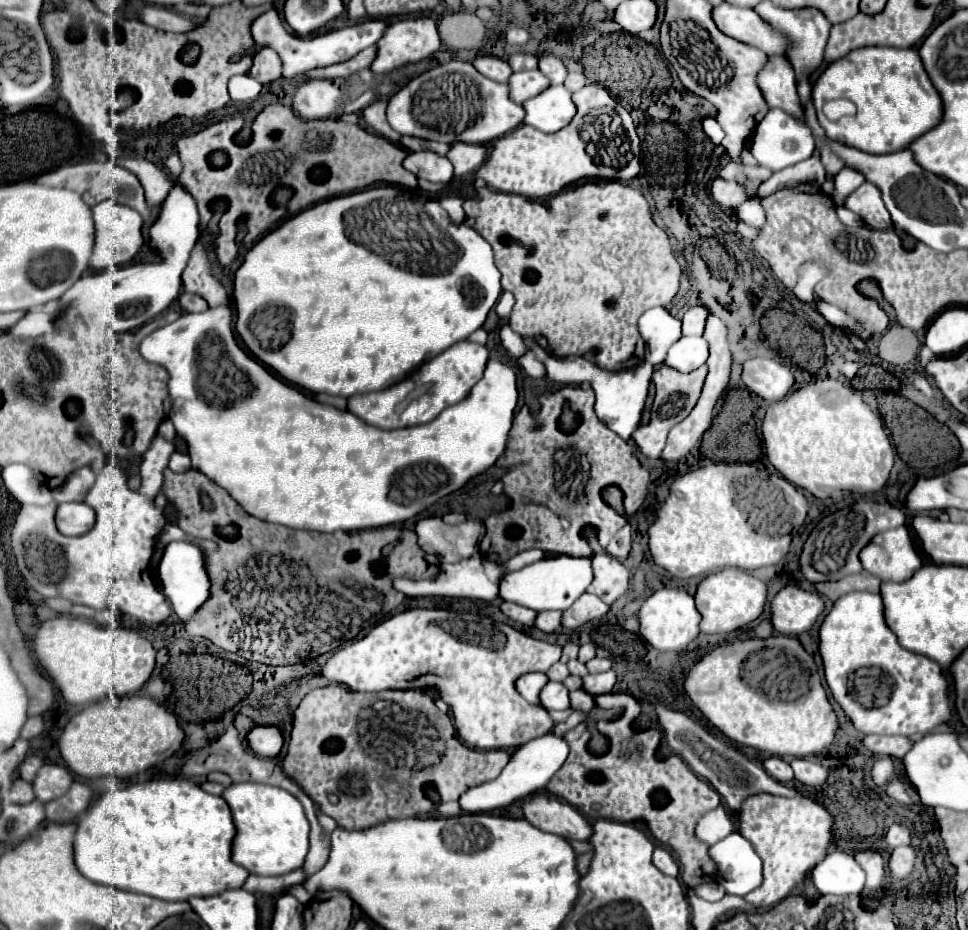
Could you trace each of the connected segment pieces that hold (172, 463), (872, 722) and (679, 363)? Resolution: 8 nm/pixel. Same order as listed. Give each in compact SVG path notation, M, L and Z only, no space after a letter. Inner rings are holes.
M172 452L170 460L168 460L168 468L172 472L186 472L186 470L190 470L190 456L182 454L182 452Z
M848 592L840 596L834 602L832 610L824 616L818 636L818 652L824 664L826 684L844 714L852 720L854 728L862 734L928 734L936 726L950 720L952 712L948 704L948 682L940 664L922 654L914 654L898 644L894 632L884 622L884 608L878 594Z
M702 328L702 336L682 336L680 340L668 350L668 356L666 356L664 364L670 366L670 368L676 368L678 372L692 372L692 370L700 368L700 366L706 362L706 358L708 358L708 344L706 344L706 340L703 338L703 332L704 328Z

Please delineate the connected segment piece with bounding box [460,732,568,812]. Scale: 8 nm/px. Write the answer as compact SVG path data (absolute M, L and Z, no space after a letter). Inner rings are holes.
M548 732L540 738L534 738L516 750L516 754L510 758L510 762L498 776L498 780L490 780L482 786L474 786L468 792L464 792L460 796L460 806L466 812L488 812L488 810L508 806L514 800L524 798L536 790L544 790L548 780L554 776L554 772L564 764L566 756L568 756L568 744L560 736Z

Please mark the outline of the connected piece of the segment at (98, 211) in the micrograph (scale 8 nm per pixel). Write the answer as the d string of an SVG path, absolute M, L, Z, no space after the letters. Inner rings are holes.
M104 200L100 204L96 204L92 208L94 214L94 226L96 226L96 242L94 242L94 250L90 256L90 266L94 270L106 270L112 266L122 266L128 264L140 250L142 246L142 218L136 210L128 208L128 204L118 204L122 200Z

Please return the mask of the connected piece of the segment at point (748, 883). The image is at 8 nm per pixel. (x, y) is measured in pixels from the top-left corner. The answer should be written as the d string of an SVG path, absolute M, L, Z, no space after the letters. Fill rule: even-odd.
M738 832L710 846L708 854L712 862L716 862L712 878L724 886L726 894L746 896L762 884L762 860L752 844Z

